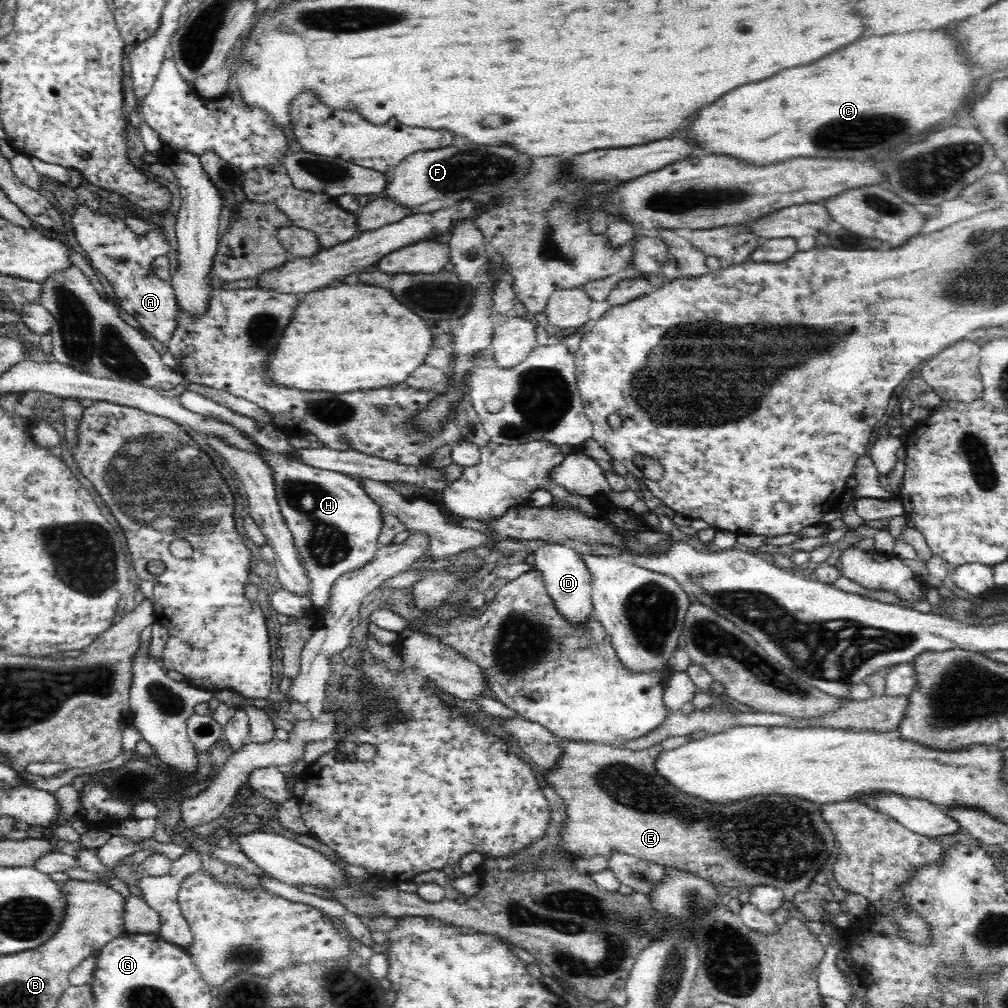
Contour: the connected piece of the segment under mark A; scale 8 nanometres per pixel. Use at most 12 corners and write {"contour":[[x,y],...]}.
{"contour":[[77,202],[71,217],[93,270],[147,335],[178,326],[170,281],[150,271],[170,252],[150,223],[138,236],[116,214]]}

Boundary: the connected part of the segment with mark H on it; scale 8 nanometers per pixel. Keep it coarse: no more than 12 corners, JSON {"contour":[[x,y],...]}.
{"contour":[[196,391],[274,473],[313,606],[375,560],[384,520],[359,477],[294,457],[276,426]]}

